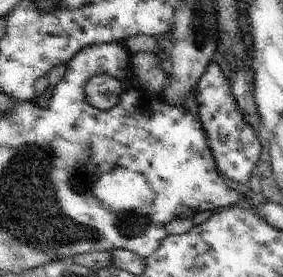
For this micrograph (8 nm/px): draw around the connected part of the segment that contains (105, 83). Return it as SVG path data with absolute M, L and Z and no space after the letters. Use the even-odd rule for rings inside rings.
M131 60L127 62L127 78L129 82L123 82L121 78L113 78L109 74L97 74L93 78L89 78L85 82L85 96L87 102L95 108L102 111L111 110L115 108L119 102L121 102L121 94L127 90L127 88L133 88L133 90L144 90L143 86L137 82L137 76L133 72L133 64Z

